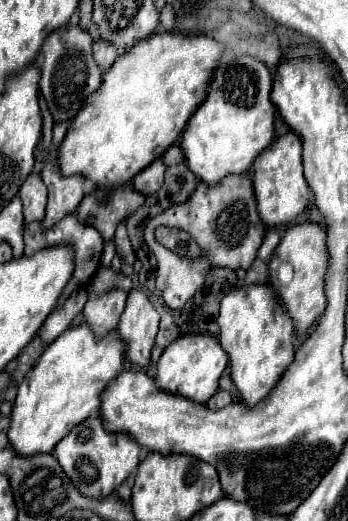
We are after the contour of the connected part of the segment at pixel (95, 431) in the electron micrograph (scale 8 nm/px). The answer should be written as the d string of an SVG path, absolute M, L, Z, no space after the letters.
M92 414L90 418L74 426L70 434L56 444L54 452L58 464L62 466L66 476L76 484L76 488L84 496L94 496L94 498L102 498L114 492L140 462L138 442L122 432L106 430L100 414Z

